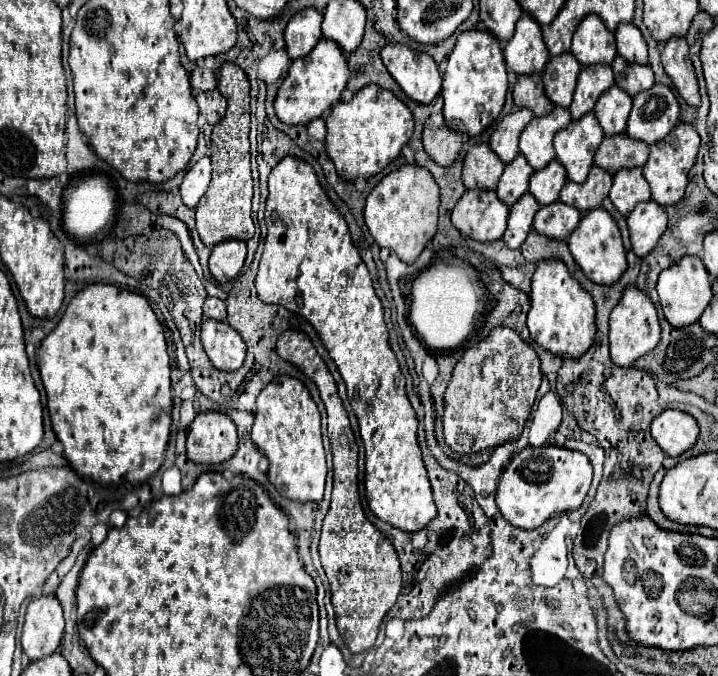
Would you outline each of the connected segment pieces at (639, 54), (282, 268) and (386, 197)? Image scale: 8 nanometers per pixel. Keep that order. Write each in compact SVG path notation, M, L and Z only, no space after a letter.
M623 23L615 31L617 39L617 53L627 63L641 63L647 65L647 45L641 31L633 23Z
M285 157L271 171L265 223L269 231L255 277L257 295L263 299L263 303L283 305L285 309L305 317L319 333L329 357L335 361L337 371L347 385L347 397L359 421L359 431L365 447L367 505L381 521L401 531L415 533L437 517L437 507L417 443L417 417L405 395L405 377L401 375L395 353L389 347L389 337L383 323L383 307L379 297L375 295L369 269L351 243L345 219L339 211L335 211L335 205L321 189L313 167L303 159Z
M401 165L385 175L367 195L363 215L365 225L379 247L387 247L389 251L397 253L401 261L413 263L437 231L437 211L439 187L435 185L431 173L419 165Z

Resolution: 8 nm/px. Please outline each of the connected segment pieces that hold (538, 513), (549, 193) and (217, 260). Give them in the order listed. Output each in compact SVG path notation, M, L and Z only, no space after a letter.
M555 445L525 447L507 465L497 487L497 507L503 517L521 529L537 529L549 517L579 509L593 477L589 459L579 451Z
M551 161L545 169L535 171L529 181L529 193L541 203L549 205L559 199L559 191L567 181L567 173L559 161Z
M227 239L211 249L209 269L219 283L227 283L239 275L245 263L245 241Z

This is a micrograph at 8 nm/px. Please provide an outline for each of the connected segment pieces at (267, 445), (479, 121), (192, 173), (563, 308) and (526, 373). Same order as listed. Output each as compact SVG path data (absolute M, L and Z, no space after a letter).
M279 375L257 397L257 413L251 429L253 443L269 459L267 477L273 487L291 501L321 503L325 489L325 451L321 441L321 415L307 387L289 375Z
M465 31L459 35L453 53L447 59L447 69L443 73L443 117L449 129L479 135L489 127L501 113L507 97L507 65L503 59L501 43L489 31Z
M205 155L185 173L185 179L181 183L183 203L195 207L199 199L205 195L209 187L209 179L211 179L211 159Z
M557 259L537 263L531 287L531 311L527 317L531 339L553 355L569 355L573 359L583 355L595 339L595 303L591 295Z
M495 327L483 341L469 347L455 363L453 377L443 395L443 439L451 451L459 455L471 455L481 453L483 449L495 449L507 441L517 441L531 413L541 377L541 365L535 349L527 345L513 329Z

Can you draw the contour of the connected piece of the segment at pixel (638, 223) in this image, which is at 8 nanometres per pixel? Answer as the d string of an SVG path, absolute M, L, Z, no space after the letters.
M655 201L639 203L629 213L627 225L629 225L629 235L635 255L645 257L647 253L651 253L651 249L655 249L659 237L667 229L667 213Z

